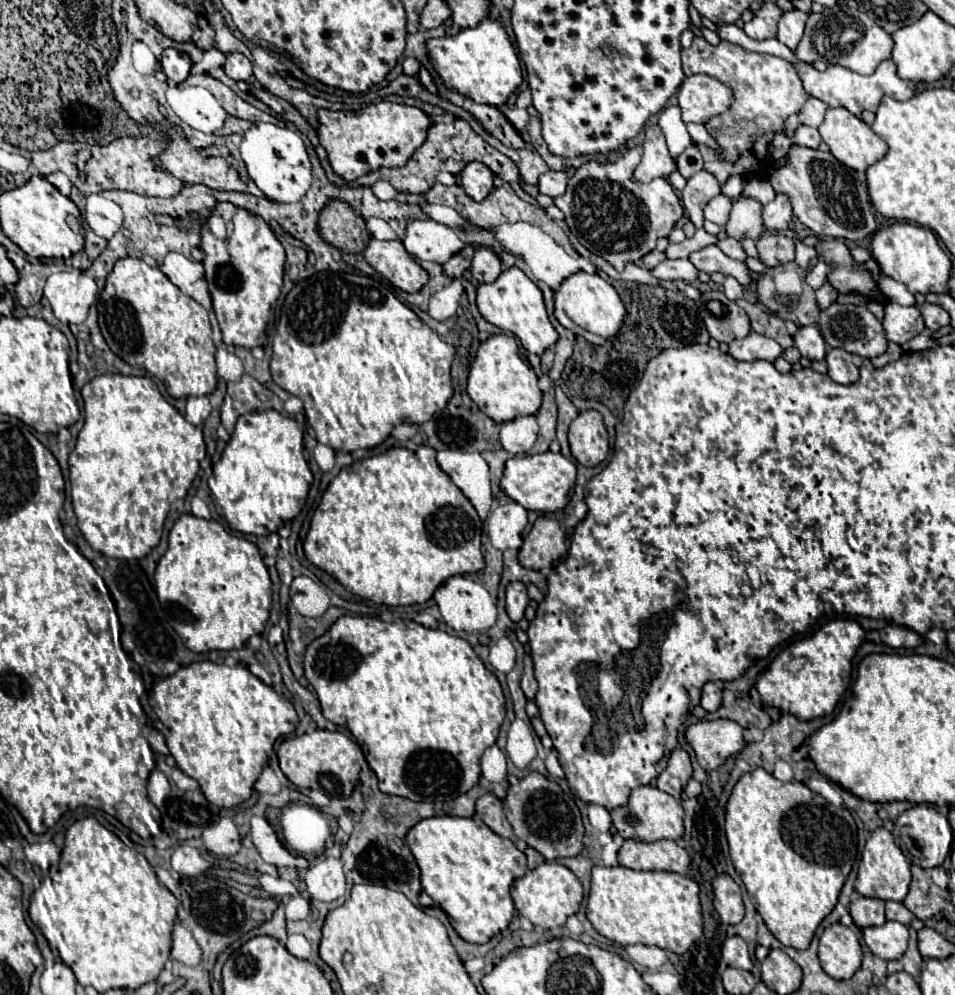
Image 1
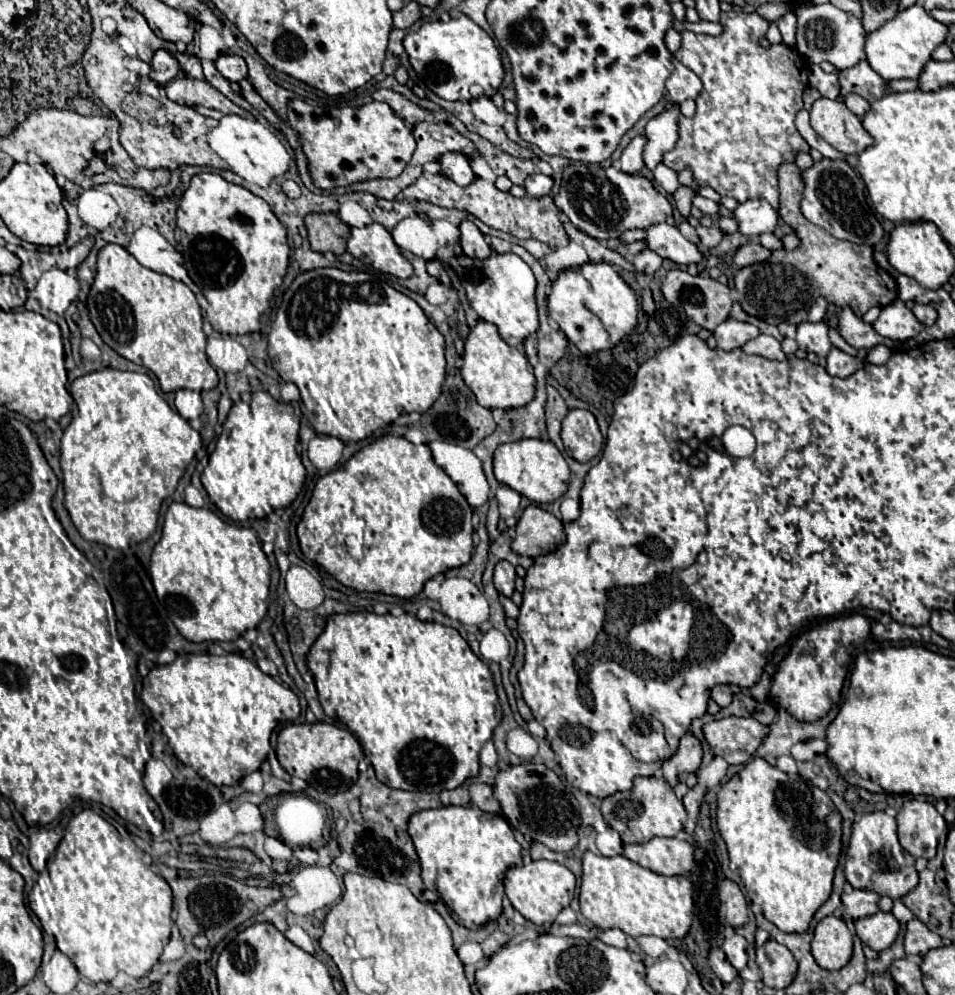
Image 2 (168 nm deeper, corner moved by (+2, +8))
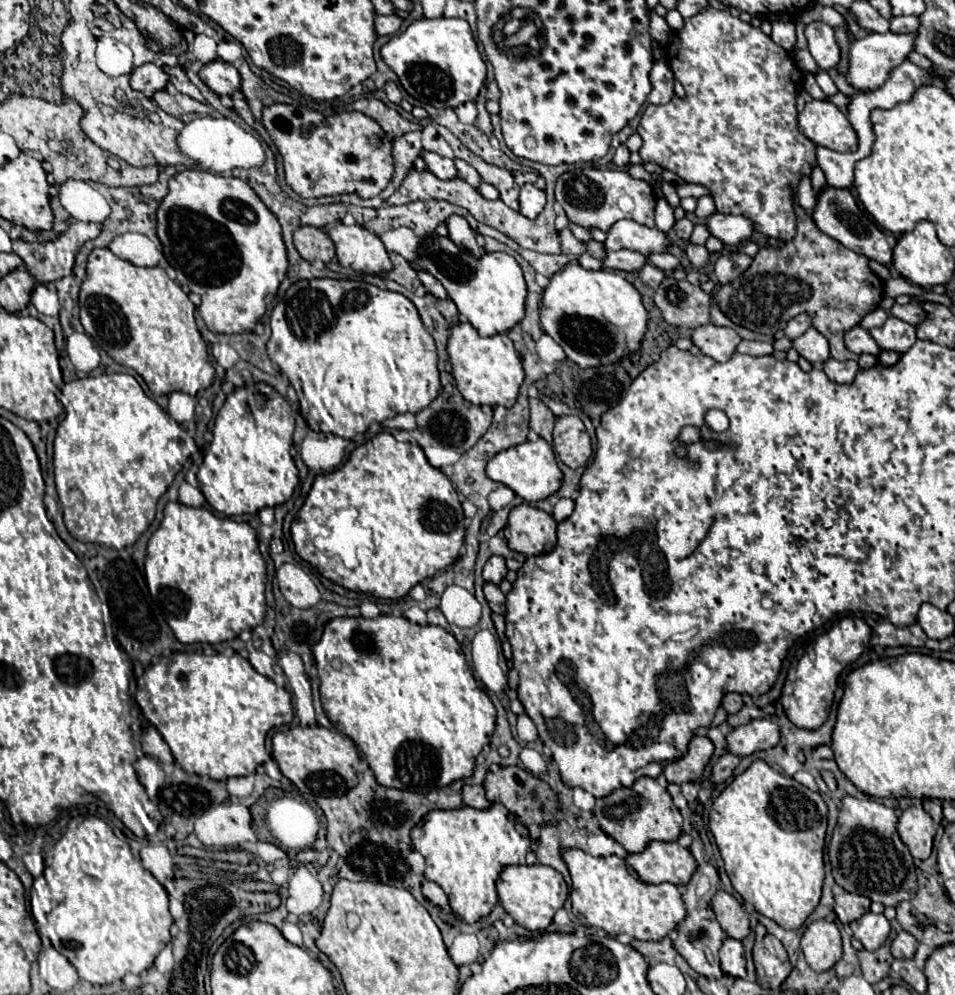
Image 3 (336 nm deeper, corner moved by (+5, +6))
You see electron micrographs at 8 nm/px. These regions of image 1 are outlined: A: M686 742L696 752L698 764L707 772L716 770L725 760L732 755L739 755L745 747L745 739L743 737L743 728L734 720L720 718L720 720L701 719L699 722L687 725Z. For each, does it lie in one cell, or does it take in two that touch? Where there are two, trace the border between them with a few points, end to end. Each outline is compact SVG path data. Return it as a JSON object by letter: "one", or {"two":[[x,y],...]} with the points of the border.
{"A":"one"}

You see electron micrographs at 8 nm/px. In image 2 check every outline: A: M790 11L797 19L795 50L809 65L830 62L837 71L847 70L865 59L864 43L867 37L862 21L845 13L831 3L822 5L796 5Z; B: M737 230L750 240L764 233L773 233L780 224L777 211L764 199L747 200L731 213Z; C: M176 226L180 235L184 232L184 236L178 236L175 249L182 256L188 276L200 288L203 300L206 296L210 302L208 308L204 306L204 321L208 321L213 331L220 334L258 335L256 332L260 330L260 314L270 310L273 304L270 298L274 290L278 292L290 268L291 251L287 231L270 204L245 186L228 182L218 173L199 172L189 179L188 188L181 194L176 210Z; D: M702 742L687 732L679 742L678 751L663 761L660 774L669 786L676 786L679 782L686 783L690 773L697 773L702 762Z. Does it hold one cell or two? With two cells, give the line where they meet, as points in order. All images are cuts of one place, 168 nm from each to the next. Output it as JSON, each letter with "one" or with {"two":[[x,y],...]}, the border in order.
{"A":"one","B":"one","C":"one","D":"one"}

